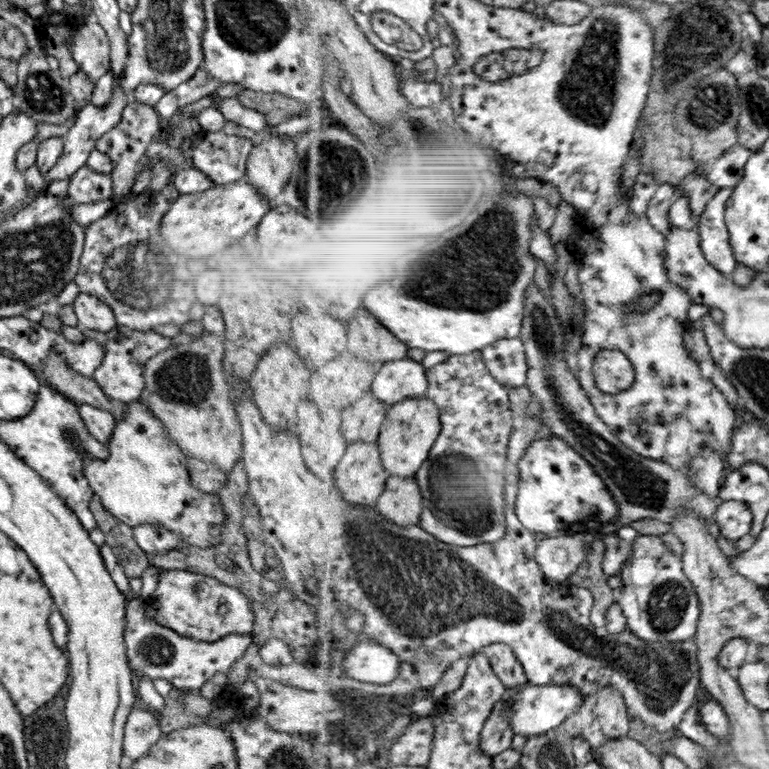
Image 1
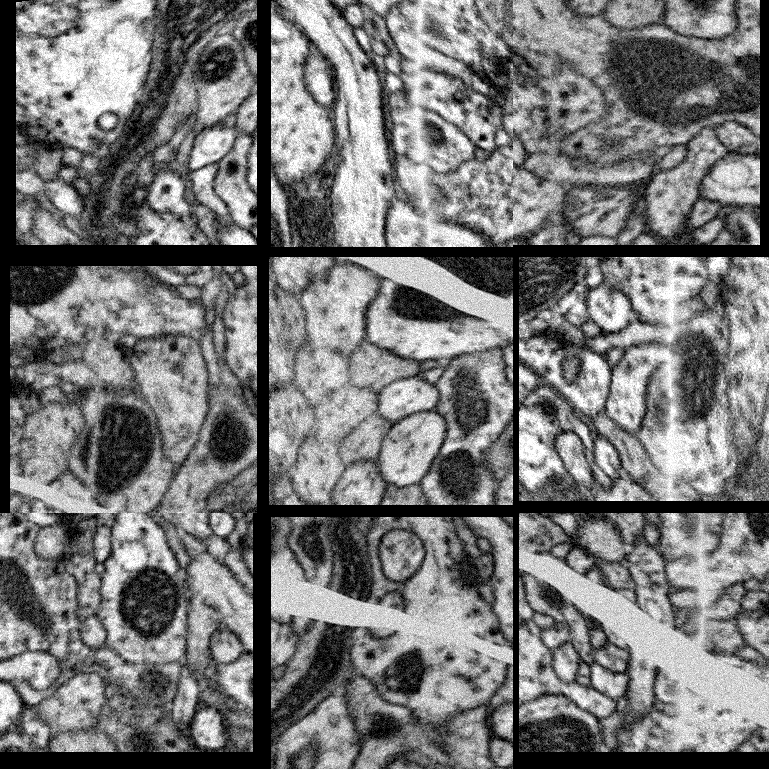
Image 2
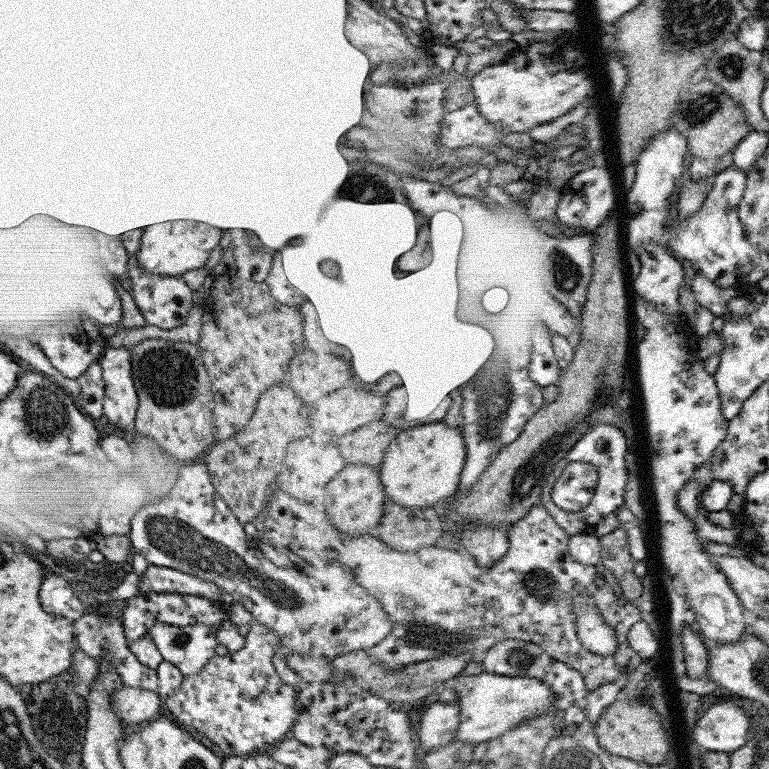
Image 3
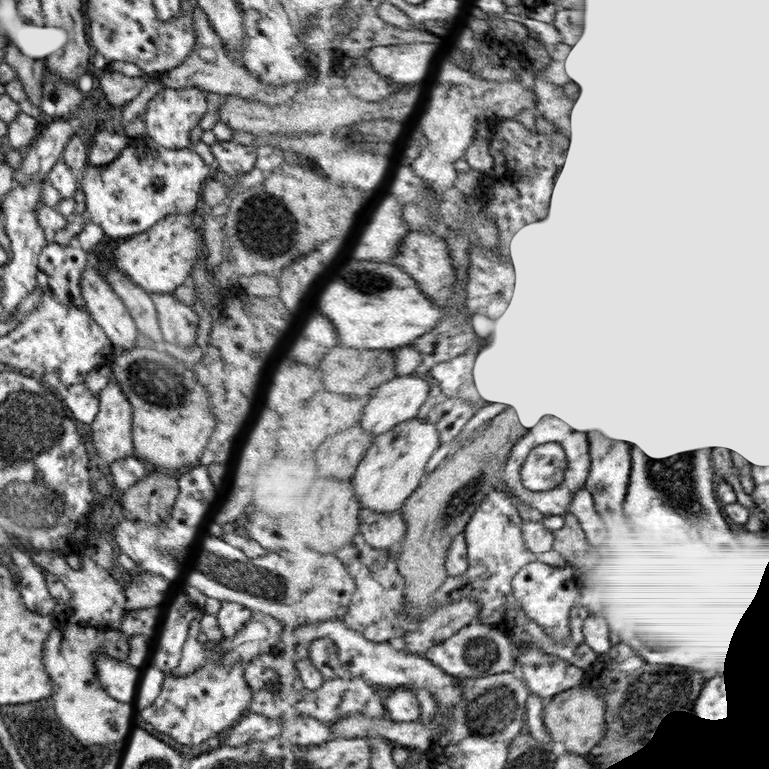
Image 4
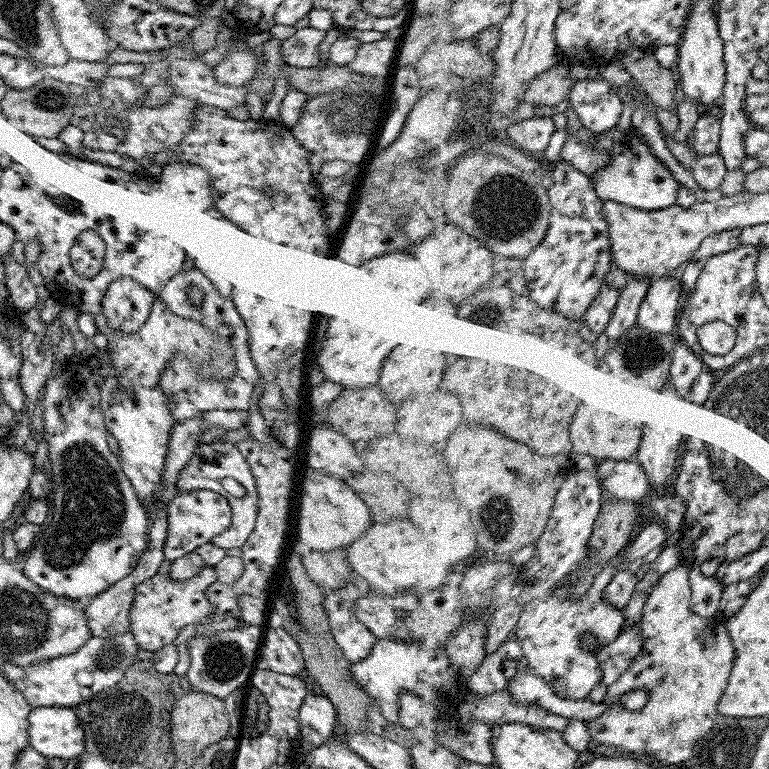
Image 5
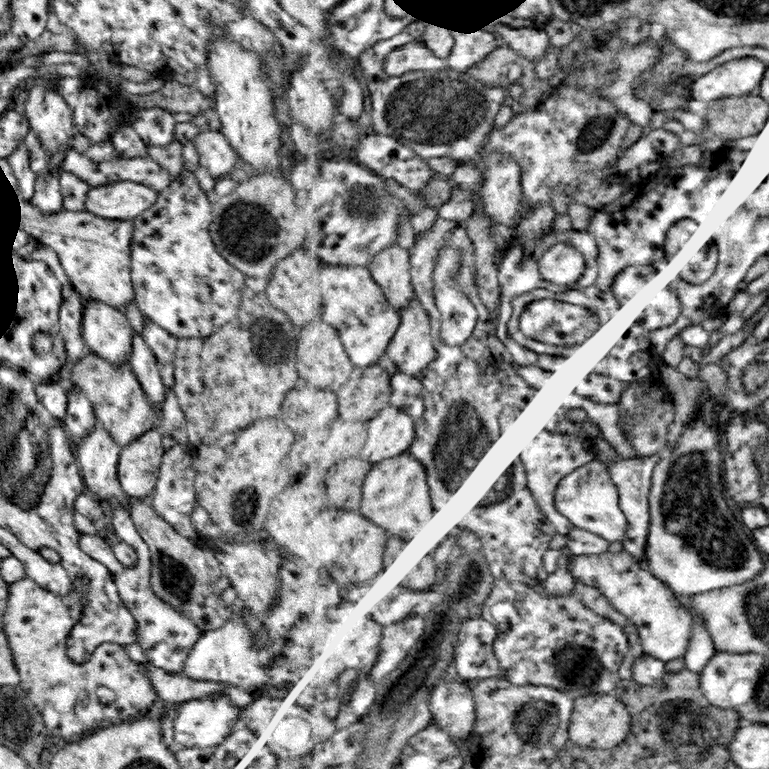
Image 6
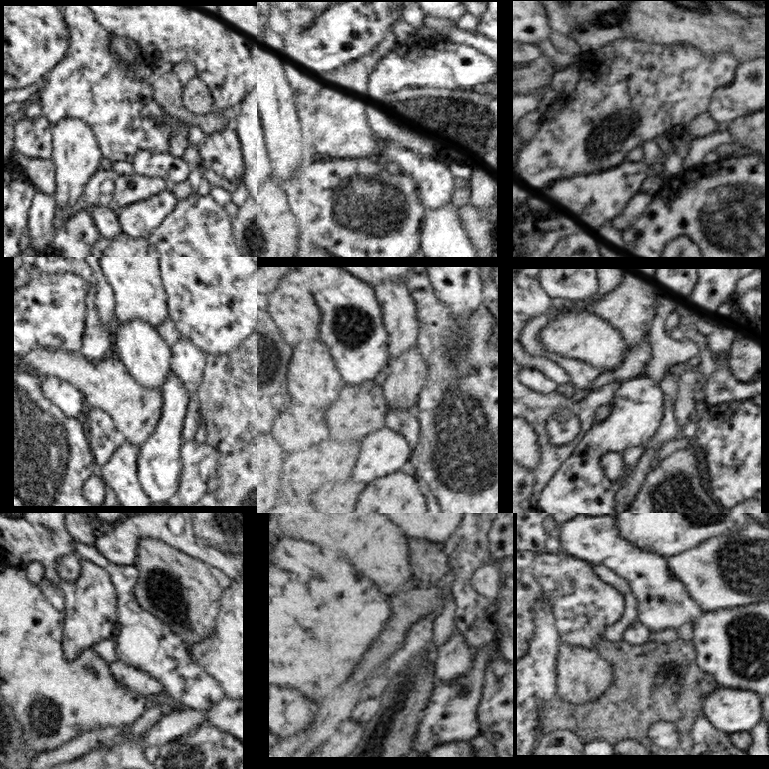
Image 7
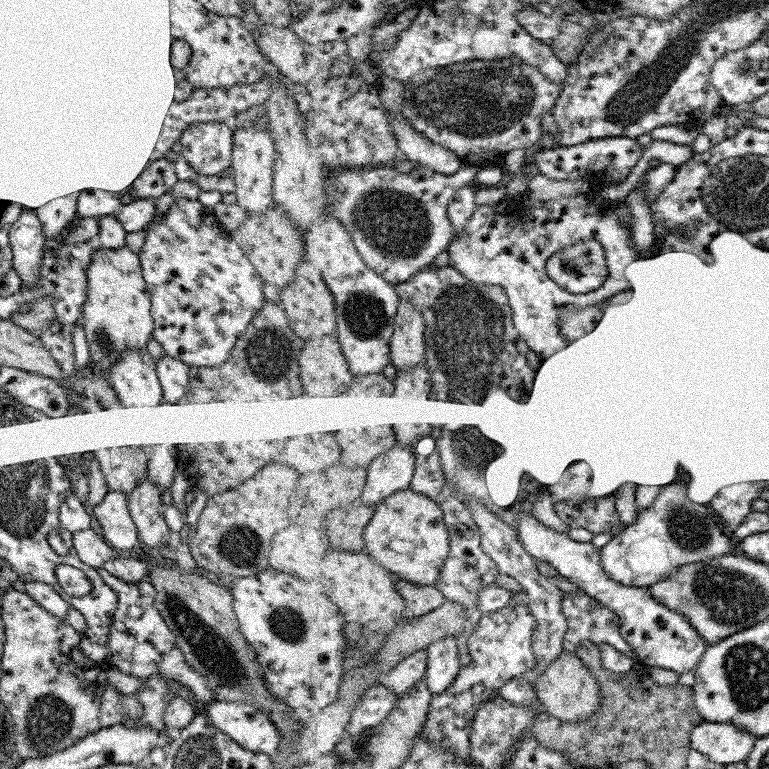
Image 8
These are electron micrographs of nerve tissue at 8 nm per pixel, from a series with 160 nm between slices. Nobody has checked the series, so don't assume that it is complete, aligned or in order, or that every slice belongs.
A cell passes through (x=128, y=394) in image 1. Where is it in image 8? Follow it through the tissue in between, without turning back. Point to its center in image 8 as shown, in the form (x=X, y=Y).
(x=119, y=531)

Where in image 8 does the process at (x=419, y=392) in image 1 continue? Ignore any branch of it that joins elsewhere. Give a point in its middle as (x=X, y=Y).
(x=393, y=473)

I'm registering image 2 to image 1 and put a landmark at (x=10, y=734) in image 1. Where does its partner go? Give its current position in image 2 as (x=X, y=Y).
(x=278, y=215)

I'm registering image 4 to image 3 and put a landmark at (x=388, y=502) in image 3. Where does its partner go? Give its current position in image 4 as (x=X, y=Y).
(x=363, y=495)

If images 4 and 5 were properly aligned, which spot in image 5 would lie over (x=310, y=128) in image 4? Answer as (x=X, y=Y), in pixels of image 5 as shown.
(x=458, y=107)

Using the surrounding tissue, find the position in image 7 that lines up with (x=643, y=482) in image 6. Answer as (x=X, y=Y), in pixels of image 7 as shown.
(x=628, y=476)

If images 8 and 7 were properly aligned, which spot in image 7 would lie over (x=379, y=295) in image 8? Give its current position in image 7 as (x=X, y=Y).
(x=368, y=308)

